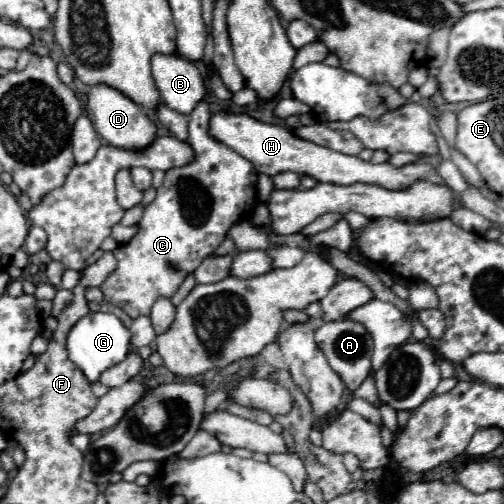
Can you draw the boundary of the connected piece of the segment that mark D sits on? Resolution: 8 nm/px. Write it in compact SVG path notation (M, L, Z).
M98 84L98 86L90 88L90 94L88 94L88 112L90 112L90 118L92 118L92 124L94 124L96 132L110 146L116 146L116 148L122 148L122 150L134 150L136 152L136 150L148 148L156 140L156 124L150 118L150 114L142 106L134 104L130 98L126 98L124 94L120 94L118 90L114 90L110 86Z

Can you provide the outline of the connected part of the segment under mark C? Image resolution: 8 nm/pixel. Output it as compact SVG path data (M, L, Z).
M200 102L194 112L188 116L188 142L194 148L194 160L182 168L170 168L164 176L164 184L158 188L156 200L146 206L142 220L138 222L138 232L126 244L120 244L112 254L118 260L116 270L102 282L100 290L104 300L120 306L130 318L150 316L152 304L158 298L172 298L178 286L188 274L192 274L198 264L214 254L214 250L224 242L232 224L244 220L256 204L256 178L252 164L244 160L238 152L210 136L210 110L206 102Z

